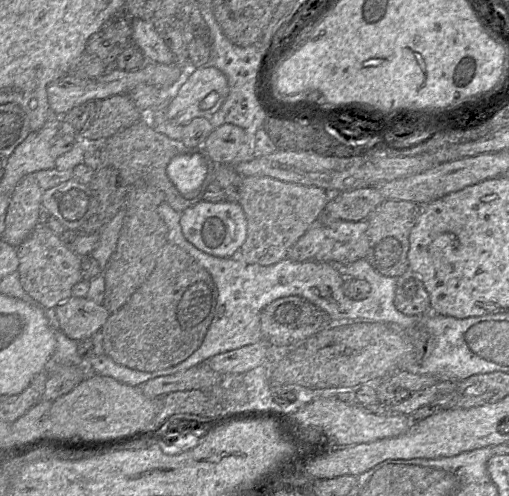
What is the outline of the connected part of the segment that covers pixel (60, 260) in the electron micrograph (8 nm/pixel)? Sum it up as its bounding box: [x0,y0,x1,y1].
[17,225,82,309]

